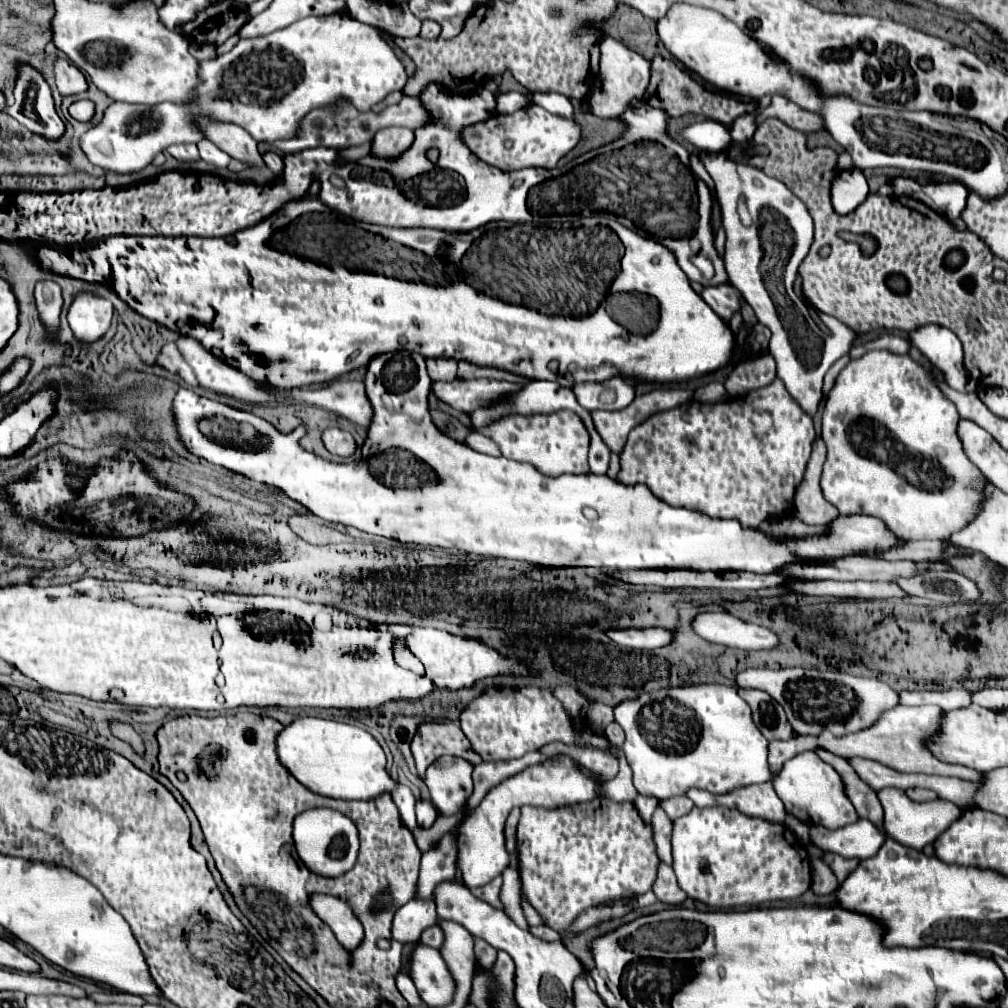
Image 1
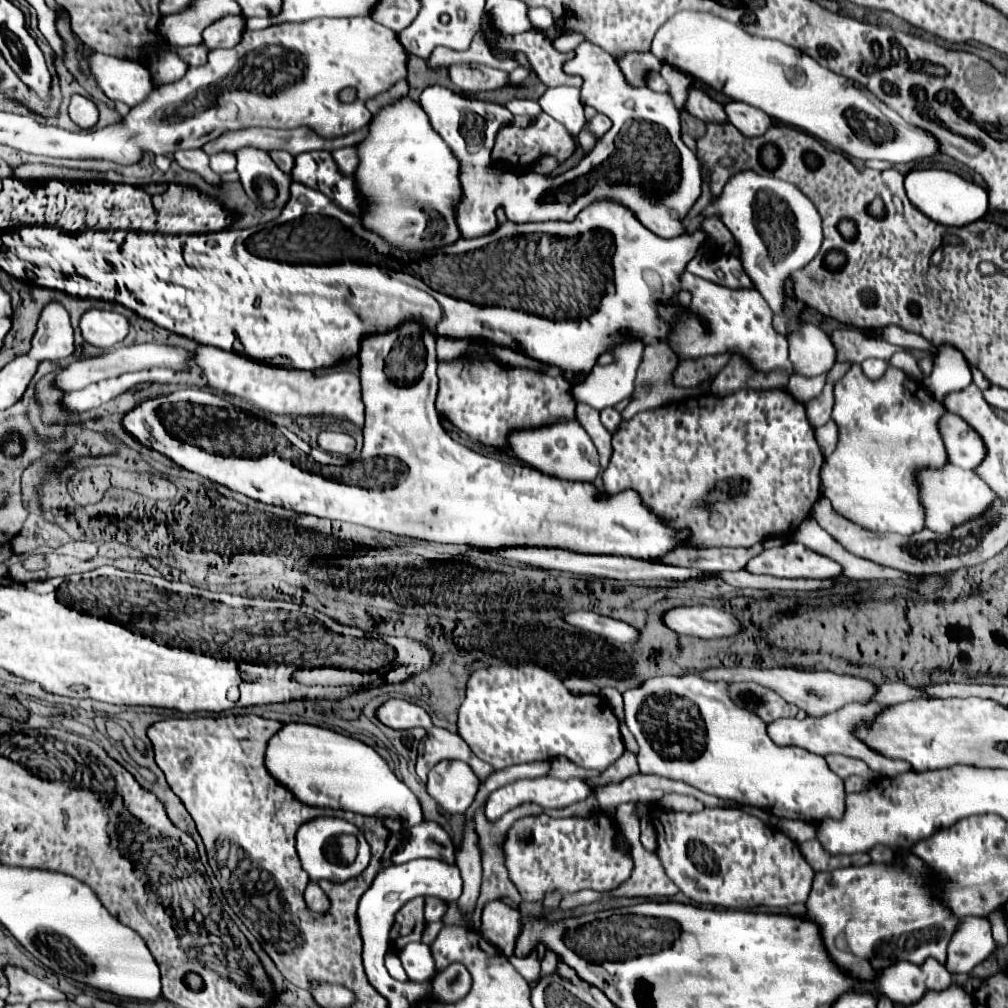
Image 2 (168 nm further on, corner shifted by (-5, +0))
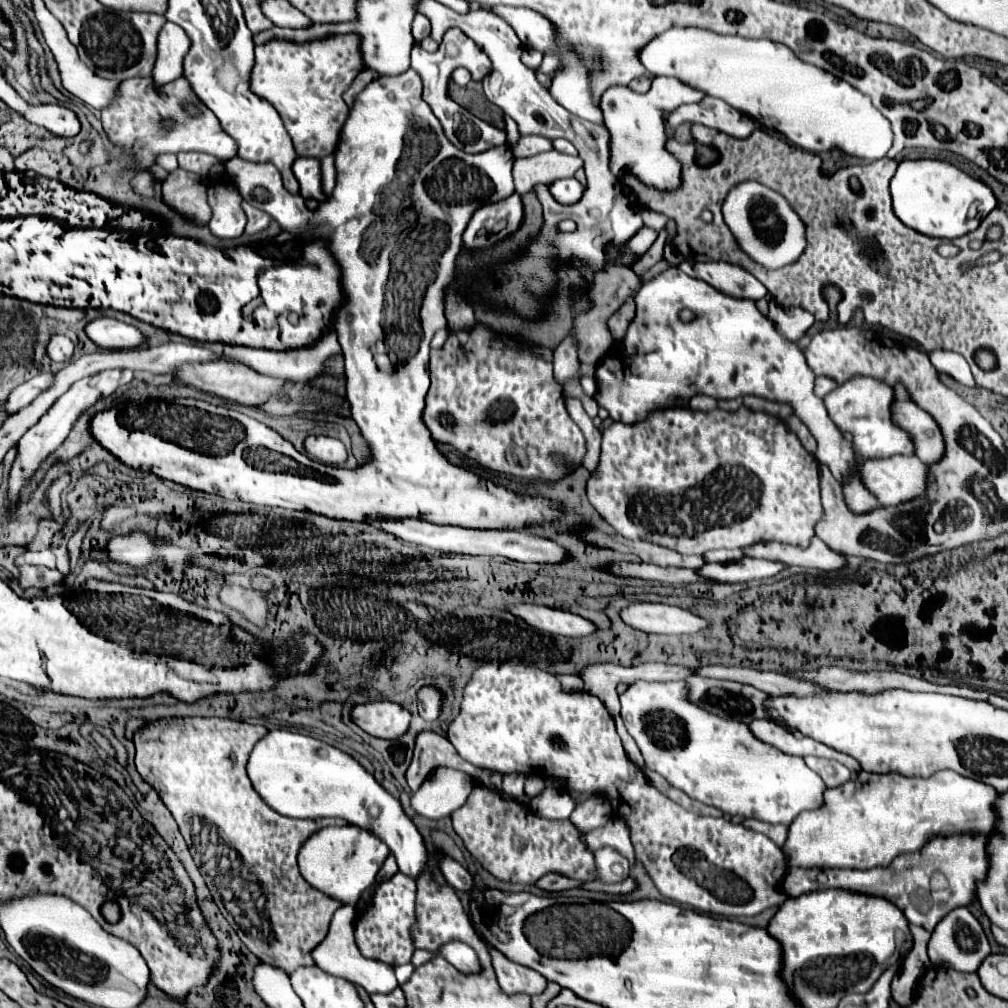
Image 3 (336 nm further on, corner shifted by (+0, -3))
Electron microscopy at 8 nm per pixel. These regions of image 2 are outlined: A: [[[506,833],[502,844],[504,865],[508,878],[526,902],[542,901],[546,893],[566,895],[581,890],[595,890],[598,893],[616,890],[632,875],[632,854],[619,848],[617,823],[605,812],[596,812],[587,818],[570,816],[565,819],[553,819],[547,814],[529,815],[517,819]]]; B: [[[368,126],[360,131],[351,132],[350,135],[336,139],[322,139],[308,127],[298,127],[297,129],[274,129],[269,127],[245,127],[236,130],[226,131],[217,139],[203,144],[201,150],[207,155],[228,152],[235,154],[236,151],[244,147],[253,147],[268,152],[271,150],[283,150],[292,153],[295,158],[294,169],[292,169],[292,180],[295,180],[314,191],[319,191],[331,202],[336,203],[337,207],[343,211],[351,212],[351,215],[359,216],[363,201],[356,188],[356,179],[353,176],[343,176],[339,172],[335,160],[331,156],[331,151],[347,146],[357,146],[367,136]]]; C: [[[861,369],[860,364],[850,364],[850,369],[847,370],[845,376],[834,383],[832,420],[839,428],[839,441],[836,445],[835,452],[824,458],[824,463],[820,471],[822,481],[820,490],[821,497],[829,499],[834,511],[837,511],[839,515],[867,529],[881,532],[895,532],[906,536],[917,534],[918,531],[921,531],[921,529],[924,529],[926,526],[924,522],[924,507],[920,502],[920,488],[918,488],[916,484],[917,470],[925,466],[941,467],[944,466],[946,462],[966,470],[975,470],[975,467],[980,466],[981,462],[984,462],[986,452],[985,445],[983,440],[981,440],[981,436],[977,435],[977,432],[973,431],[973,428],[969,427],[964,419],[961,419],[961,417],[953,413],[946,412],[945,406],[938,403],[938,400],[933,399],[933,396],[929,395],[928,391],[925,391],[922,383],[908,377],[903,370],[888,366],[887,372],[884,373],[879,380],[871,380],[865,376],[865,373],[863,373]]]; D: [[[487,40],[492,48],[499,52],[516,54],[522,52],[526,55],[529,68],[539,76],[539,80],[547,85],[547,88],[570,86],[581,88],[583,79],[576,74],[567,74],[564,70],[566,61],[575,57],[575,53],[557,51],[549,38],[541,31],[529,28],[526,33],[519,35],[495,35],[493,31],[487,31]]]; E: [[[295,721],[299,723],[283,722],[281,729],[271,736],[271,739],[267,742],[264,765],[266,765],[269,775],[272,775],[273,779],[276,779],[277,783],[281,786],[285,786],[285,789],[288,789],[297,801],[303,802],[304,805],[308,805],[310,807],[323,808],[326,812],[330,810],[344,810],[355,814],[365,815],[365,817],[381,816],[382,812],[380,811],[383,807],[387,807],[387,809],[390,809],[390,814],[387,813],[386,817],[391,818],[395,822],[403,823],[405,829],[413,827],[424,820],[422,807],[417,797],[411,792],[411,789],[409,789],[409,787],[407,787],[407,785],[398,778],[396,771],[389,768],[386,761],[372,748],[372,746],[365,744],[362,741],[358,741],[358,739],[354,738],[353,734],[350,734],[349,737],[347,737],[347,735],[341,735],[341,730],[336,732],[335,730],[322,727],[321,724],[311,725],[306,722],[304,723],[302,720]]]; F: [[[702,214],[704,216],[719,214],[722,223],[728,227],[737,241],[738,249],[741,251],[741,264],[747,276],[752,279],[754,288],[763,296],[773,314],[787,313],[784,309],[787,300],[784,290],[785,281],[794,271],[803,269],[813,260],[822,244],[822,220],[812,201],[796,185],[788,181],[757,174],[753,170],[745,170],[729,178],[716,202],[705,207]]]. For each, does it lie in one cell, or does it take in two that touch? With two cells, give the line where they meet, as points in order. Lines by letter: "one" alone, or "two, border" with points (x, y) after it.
A: one
B: two, border (330, 152), (324, 149), (316, 149), (295, 155)
C: two, border (946, 413), (937, 422), (937, 427), (947, 461)
D: one
E: one
F: one

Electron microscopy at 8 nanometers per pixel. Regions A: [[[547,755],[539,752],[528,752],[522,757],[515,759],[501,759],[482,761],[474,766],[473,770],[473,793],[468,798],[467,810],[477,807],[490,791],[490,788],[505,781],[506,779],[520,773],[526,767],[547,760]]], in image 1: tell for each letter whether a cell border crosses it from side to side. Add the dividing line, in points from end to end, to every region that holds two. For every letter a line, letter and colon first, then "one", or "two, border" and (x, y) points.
A: one

